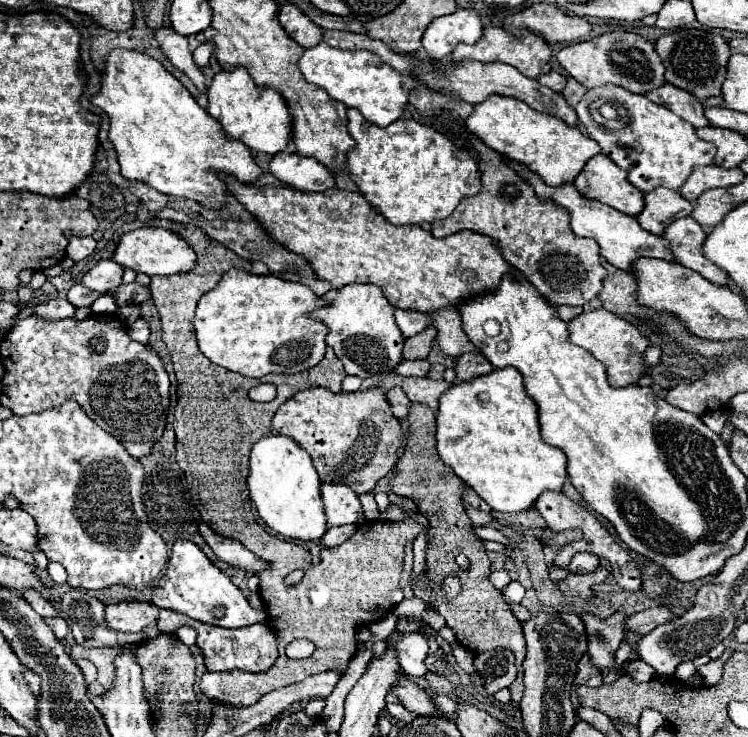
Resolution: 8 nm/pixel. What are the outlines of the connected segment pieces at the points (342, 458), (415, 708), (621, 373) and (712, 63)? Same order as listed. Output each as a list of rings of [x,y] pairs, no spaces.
[[[380,387],[354,393],[306,389],[278,409],[272,429],[276,435],[292,437],[310,453],[322,483],[346,483],[358,495],[374,491],[376,483],[396,465],[396,451],[404,433]]]
[[[406,675],[398,677],[398,685],[394,685],[392,693],[400,699],[400,703],[408,711],[412,711],[416,715],[422,715],[422,717],[432,717],[432,715],[434,717],[444,717],[442,711],[434,705],[434,699],[424,689],[420,689],[416,683],[408,681]]]
[[[596,309],[590,313],[582,313],[568,323],[570,341],[582,349],[588,349],[600,363],[606,365],[608,381],[612,387],[626,387],[638,383],[638,379],[646,373],[644,351],[650,347],[648,337],[632,323],[624,321],[616,313],[606,309]]]
[[[682,27],[656,41],[656,51],[666,67],[666,81],[692,93],[696,99],[708,99],[722,93],[722,83],[726,79],[726,67],[730,59],[730,47],[720,35],[708,35],[696,27]]]

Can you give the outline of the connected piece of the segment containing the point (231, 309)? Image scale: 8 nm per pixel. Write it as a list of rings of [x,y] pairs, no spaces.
[[[230,269],[222,281],[198,301],[194,327],[200,351],[214,363],[244,377],[268,373],[294,375],[318,365],[326,351],[328,327],[310,317],[322,299],[308,287],[278,275],[254,275]]]

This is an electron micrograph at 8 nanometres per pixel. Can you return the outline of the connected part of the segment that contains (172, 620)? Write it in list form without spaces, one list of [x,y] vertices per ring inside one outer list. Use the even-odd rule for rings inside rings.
[[[166,609],[160,611],[160,617],[158,617],[160,631],[174,631],[182,625],[190,625],[198,631],[196,645],[204,651],[208,671],[240,669],[240,671],[254,671],[256,673],[256,671],[270,669],[270,665],[274,665],[274,661],[278,657],[276,635],[272,633],[272,629],[266,623],[256,623],[256,625],[248,625],[248,627],[240,627],[240,629],[222,629],[222,627],[210,627],[206,623],[192,621],[190,617],[182,617],[180,613],[172,613]]]

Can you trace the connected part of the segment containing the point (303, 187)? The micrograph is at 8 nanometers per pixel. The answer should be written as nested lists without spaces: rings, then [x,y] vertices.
[[[282,151],[272,157],[270,173],[282,183],[300,191],[324,191],[334,187],[334,175],[326,165],[312,157]]]

